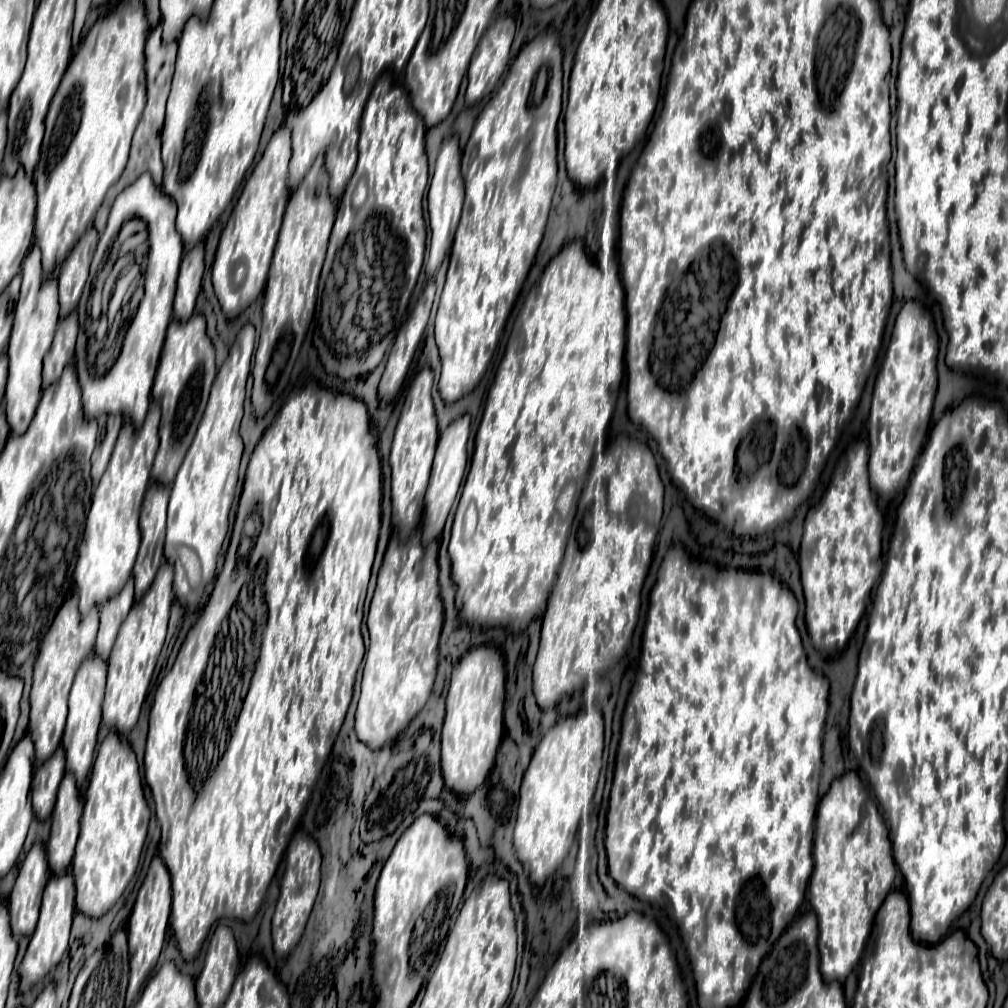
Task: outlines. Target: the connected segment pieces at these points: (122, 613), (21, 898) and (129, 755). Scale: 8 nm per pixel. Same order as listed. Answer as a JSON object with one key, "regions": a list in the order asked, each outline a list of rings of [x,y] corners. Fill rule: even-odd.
{"regions":[[[[133,579],[127,581],[127,585],[117,597],[113,597],[109,603],[101,607],[101,625],[95,655],[101,657],[105,663],[109,661],[113,641],[117,639],[117,629],[121,627],[121,621],[125,621],[125,617],[129,615],[131,607],[133,607]]],[[[35,843],[19,869],[19,875],[15,879],[13,891],[7,901],[9,915],[11,915],[11,931],[15,939],[33,935],[47,881],[49,881],[47,855],[43,845]]],[[[107,735],[97,753],[85,793],[81,833],[71,865],[77,911],[91,919],[99,919],[119,901],[139,867],[149,817],[151,811],[145,801],[139,765],[131,745],[123,735]]]]}

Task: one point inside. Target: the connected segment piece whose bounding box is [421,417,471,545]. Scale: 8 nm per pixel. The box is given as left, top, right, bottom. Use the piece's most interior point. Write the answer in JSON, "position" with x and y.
{"position":[450,461]}

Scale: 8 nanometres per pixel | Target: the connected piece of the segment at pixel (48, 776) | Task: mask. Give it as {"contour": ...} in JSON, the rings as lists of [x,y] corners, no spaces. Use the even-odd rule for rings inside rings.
{"contour":[[[57,749],[55,755],[47,759],[33,775],[31,801],[39,821],[45,821],[51,817],[55,799],[57,799],[57,785],[61,783],[63,775],[65,775],[65,753],[63,749]]]}

